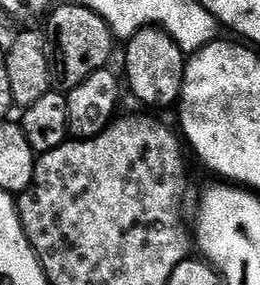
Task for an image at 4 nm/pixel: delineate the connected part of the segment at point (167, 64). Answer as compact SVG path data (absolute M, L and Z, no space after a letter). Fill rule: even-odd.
M147 27L135 32L123 45L124 72L126 88L140 104L148 108L168 108L180 99L180 91L184 85L184 65L186 54L160 28Z

